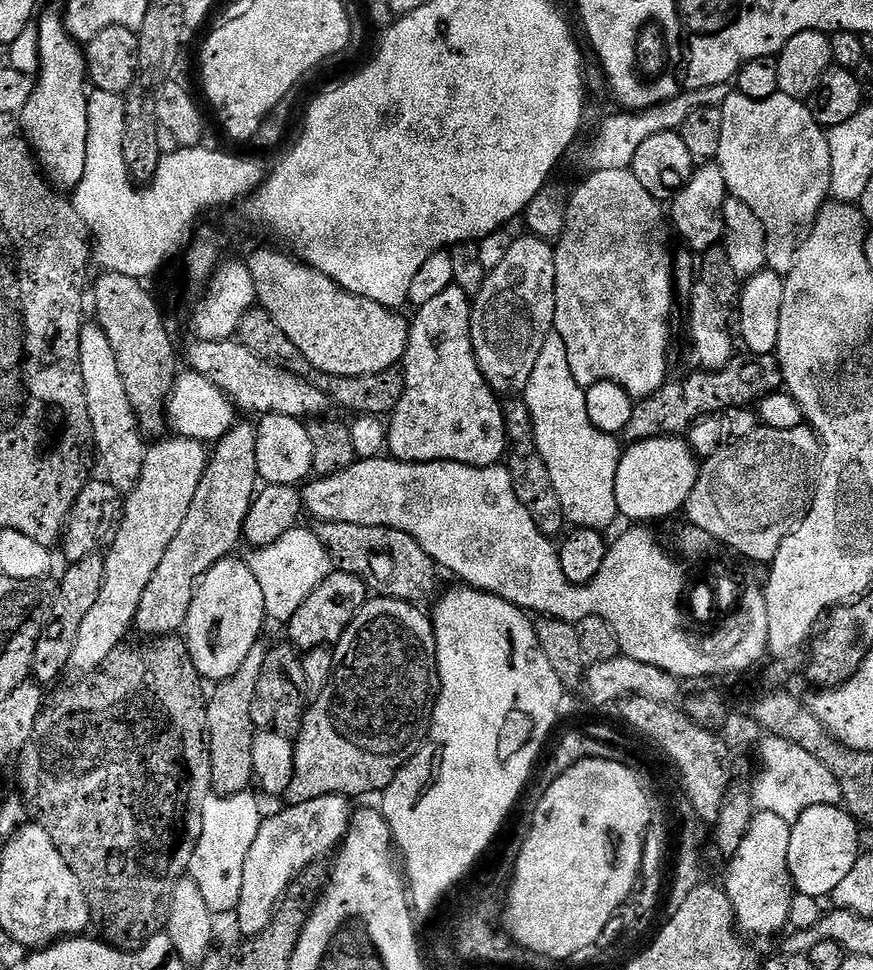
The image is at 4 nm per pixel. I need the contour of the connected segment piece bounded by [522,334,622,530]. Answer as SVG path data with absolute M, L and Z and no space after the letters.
M553 334L546 338L522 399L532 419L531 443L546 462L546 470L550 470L550 482L558 490L565 521L576 528L608 530L620 516L614 486L622 444L613 433L598 430L590 422L590 414L586 414L586 391L574 382L566 358L566 342L560 336Z

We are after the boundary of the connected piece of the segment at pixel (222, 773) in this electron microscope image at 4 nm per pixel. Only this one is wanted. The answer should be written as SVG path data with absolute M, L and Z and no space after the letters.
M257 642L242 666L230 678L219 681L208 696L208 753L212 759L212 786L221 796L249 791L254 784L254 738L257 727L252 723L252 705L256 703L258 678L268 660L270 648Z

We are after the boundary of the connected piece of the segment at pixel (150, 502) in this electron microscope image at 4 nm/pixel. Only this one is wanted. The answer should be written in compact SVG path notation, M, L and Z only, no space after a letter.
M157 439L153 443L156 445L145 451L142 474L124 500L120 522L104 556L106 578L102 582L102 594L98 594L98 602L94 602L94 607L78 629L78 636L74 638L69 665L76 674L87 674L100 668L112 651L125 643L124 635L133 631L138 602L142 602L142 594L146 594L146 586L150 586L150 578L154 578L154 570L158 570L170 542L174 542L190 511L190 502L194 502L198 482L202 482L209 449L198 440L168 439Z

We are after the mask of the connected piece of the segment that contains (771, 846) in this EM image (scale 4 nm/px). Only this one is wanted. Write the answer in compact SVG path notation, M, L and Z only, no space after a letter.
M757 811L750 822L750 830L746 830L746 838L742 838L742 846L738 846L736 853L727 861L728 877L722 881L722 887L734 906L736 927L745 937L772 936L775 932L783 933L788 928L790 902L794 895L788 861L791 833L792 825L789 821L778 818L778 814Z

